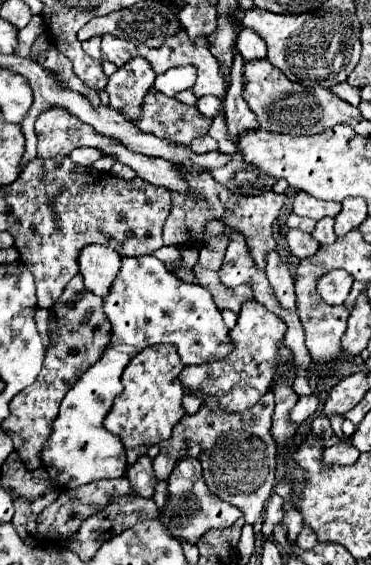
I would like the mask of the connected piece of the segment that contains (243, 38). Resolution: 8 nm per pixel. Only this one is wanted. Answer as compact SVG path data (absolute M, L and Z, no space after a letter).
M244 29L238 35L236 49L244 57L244 61L266 57L266 43L264 43L264 39L256 31L250 31L250 29Z

